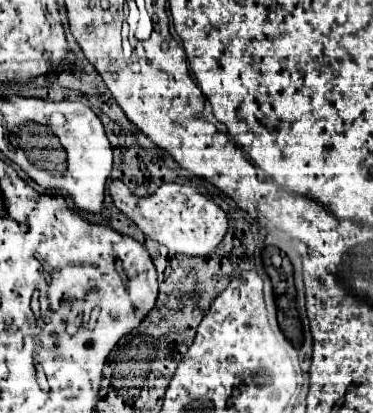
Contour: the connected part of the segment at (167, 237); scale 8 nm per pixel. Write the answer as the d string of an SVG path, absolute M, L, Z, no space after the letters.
M112 180L110 196L116 208L124 212L146 236L164 244L172 252L208 256L222 242L228 228L228 218L224 210L218 204L214 204L210 198L206 198L192 184L168 182L168 184L162 184L152 196L138 198L128 190L128 186L122 180Z

